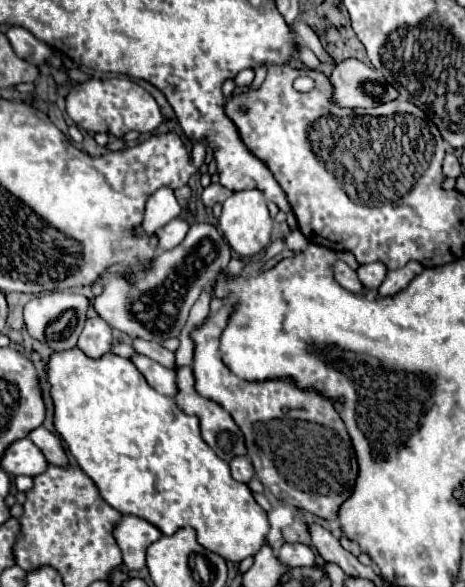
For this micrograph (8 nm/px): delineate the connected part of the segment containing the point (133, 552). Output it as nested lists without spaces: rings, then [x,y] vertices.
[[[125,515],[121,523],[115,527],[115,539],[123,553],[123,565],[129,571],[143,569],[147,547],[161,535],[163,533],[149,521],[135,515]]]

